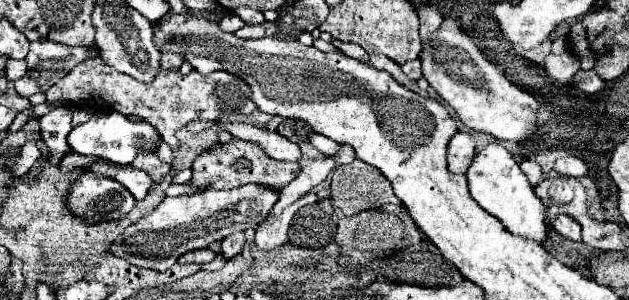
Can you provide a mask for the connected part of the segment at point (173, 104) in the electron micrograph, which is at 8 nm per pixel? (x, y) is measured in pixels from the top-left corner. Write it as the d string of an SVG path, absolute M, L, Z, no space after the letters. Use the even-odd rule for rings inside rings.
M93 58L80 62L60 82L50 86L46 90L46 102L33 107L31 119L44 116L52 104L82 106L82 102L86 102L90 106L90 100L94 100L96 104L100 102L102 106L121 114L148 120L158 128L162 140L173 151L178 150L178 141L174 137L176 130L186 126L190 120L242 120L256 110L256 104L250 100L248 84L228 72L212 72L210 76L200 76L194 70L188 76L182 76L180 72L160 72L156 80L144 84L114 70L100 58Z

